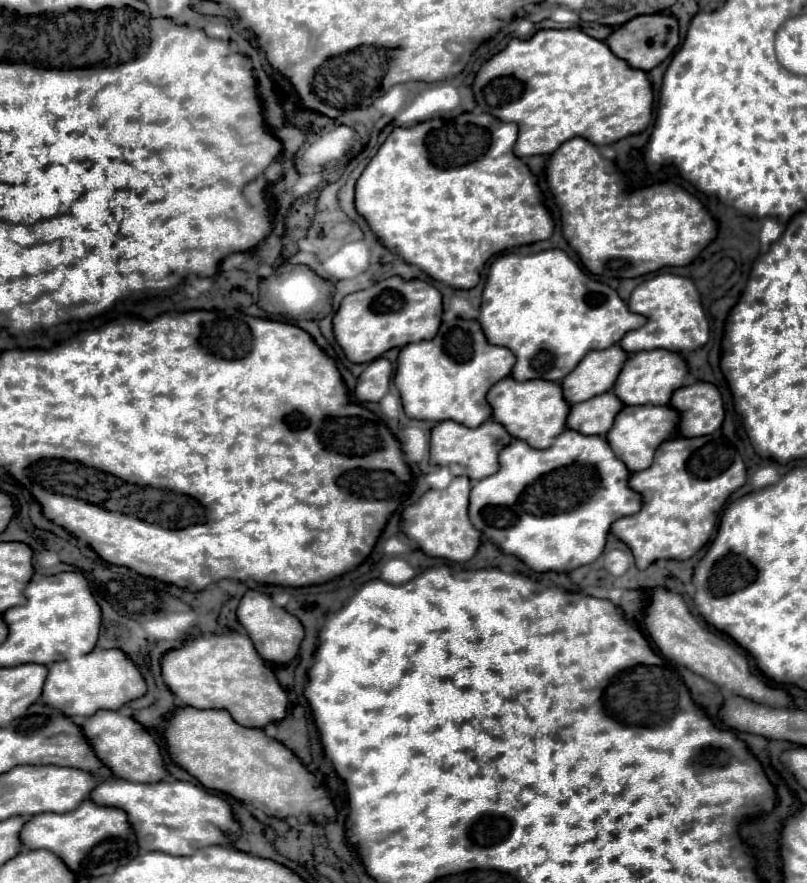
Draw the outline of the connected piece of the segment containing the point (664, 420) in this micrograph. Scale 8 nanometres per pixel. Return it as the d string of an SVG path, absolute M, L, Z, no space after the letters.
M638 405L638 407L622 407L622 411L614 417L614 425L606 433L606 441L610 443L614 455L624 461L628 471L642 471L652 465L654 451L660 443L676 437L678 429L678 413L668 405Z

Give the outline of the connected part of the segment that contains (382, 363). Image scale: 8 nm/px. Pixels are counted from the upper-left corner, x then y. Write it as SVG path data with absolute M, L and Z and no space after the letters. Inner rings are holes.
M384 357L374 359L358 377L354 395L358 401L380 401L388 393L388 385L392 379L392 363Z

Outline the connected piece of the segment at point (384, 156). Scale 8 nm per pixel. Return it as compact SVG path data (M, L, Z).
M462 113L462 115L452 117L452 119L430 119L430 121L414 125L414 127L406 127L406 129L404 127L396 127L386 137L386 141L380 145L378 153L370 159L370 163L366 165L366 169L362 171L362 175L356 181L356 187L354 187L356 211L366 219L368 227L374 231L378 241L386 249L398 253L406 263L418 265L418 269L424 271L428 277L432 277L434 281L442 281L442 283L446 283L446 285L450 285L454 289L472 289L480 281L480 271L482 271L482 267L486 265L486 261L492 255L496 255L496 253L500 253L504 249L512 249L512 247L518 247L518 245L528 245L528 243L536 243L536 241L548 239L552 235L552 231L554 231L554 221L552 221L548 209L542 203L542 193L538 189L536 177L512 153L516 137L518 137L516 123L498 121L490 113L480 113L480 115L476 115L476 113Z

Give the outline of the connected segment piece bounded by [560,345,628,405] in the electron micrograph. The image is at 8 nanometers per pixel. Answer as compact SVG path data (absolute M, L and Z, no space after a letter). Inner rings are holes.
M620 345L590 351L590 355L586 355L582 363L578 363L578 367L574 367L574 371L560 381L564 399L574 405L610 391L626 359L628 355Z

